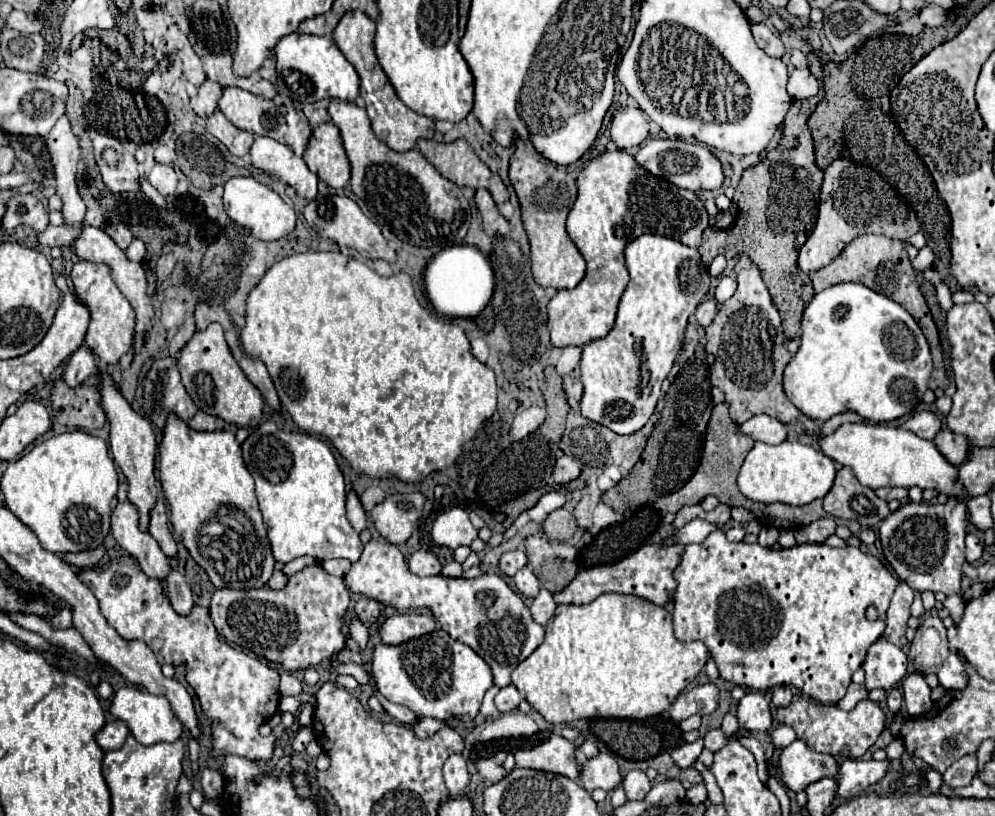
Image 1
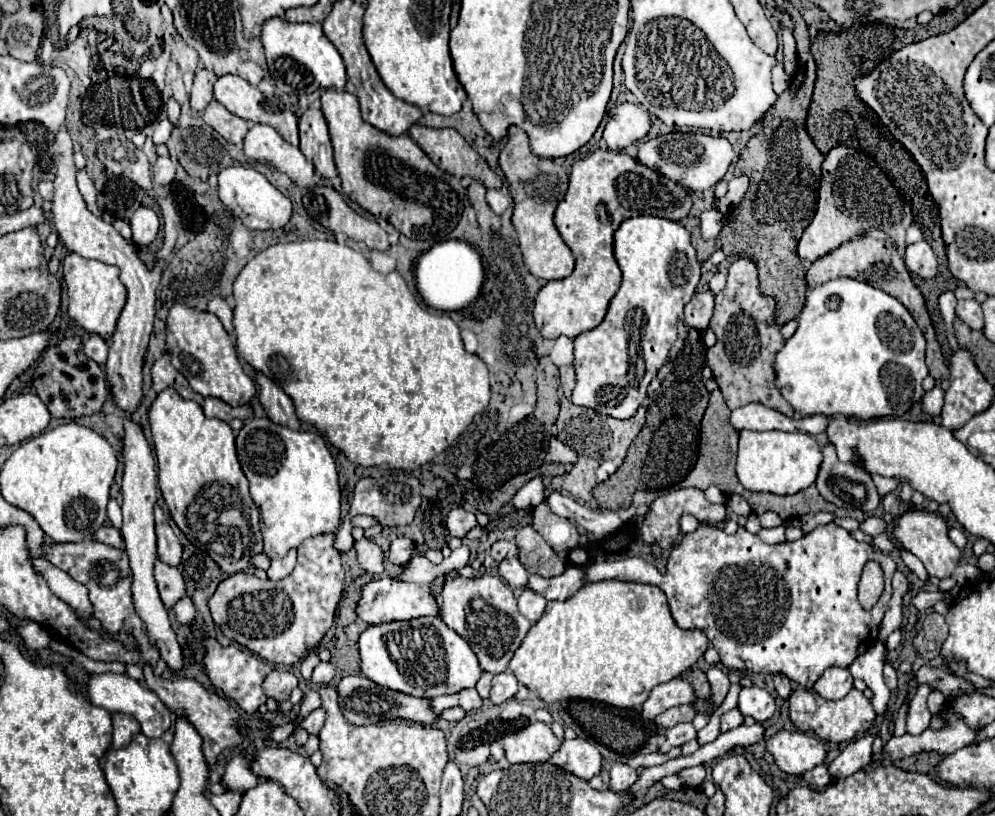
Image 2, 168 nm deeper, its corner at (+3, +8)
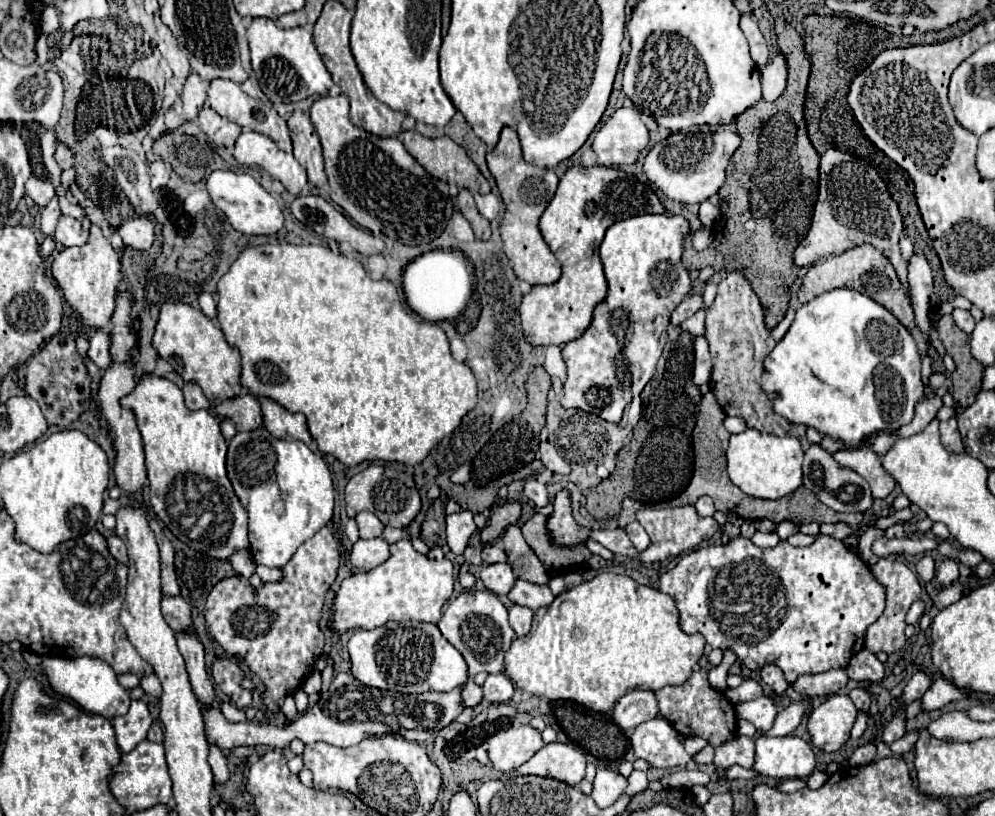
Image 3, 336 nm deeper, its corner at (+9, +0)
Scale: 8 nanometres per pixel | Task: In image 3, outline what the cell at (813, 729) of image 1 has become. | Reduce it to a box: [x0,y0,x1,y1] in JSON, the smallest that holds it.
[808,694,856,752]

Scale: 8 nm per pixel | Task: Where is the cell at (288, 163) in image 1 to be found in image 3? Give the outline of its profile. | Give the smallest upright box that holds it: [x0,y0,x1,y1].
[234,132,308,196]

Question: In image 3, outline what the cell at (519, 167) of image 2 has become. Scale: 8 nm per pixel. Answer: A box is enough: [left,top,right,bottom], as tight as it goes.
[486,126,562,286]

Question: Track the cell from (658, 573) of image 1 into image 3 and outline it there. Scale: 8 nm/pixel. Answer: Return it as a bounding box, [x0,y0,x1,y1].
[508,580,554,610]

